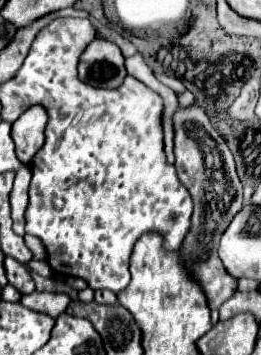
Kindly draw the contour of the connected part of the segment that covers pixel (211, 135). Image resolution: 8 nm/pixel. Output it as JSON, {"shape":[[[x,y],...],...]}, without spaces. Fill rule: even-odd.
{"shape":[[[180,107],[174,113],[174,131],[176,175],[180,183],[190,191],[194,201],[192,225],[182,241],[182,247],[178,249],[178,257],[190,277],[202,287],[208,307],[214,311],[236,291],[236,279],[226,271],[218,257],[218,241],[234,215],[242,209],[242,183],[234,169],[232,151],[228,149],[224,137],[212,127],[202,107]]]}

